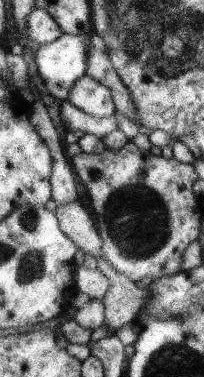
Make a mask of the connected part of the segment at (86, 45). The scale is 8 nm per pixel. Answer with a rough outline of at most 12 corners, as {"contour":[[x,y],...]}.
{"contour":[[93,32],[65,34],[35,52],[52,96],[70,99],[90,70]]}

